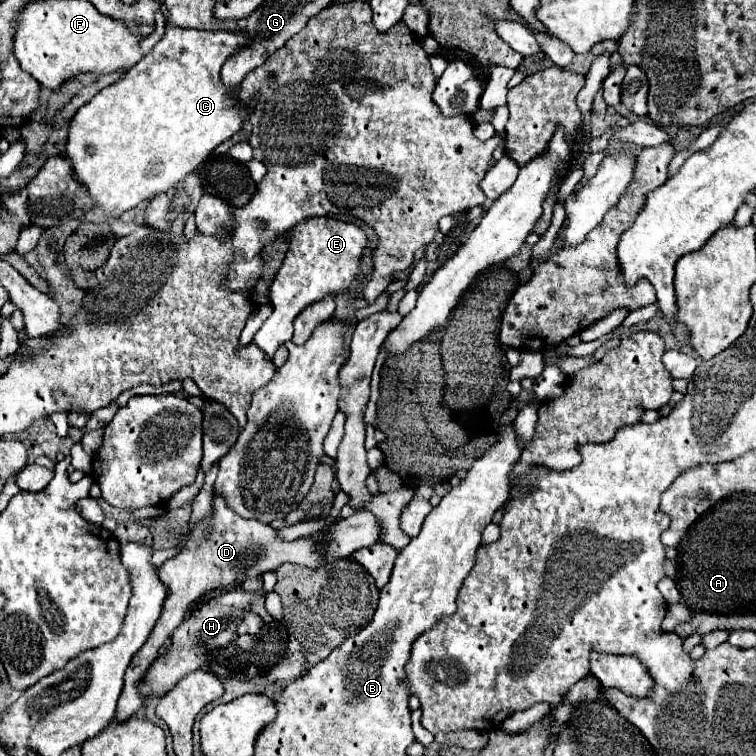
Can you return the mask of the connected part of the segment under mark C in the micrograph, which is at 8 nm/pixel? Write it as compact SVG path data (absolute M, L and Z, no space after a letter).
M165 5L163 13L167 17L167 31L155 49L143 57L139 65L131 67L123 79L101 89L69 123L67 159L73 165L73 177L87 189L93 205L101 207L109 217L119 217L157 193L175 187L183 177L193 173L219 143L235 135L249 115L249 109L241 103L237 105L235 93L219 79L219 71L227 57L245 45L245 31L177 29L171 25Z

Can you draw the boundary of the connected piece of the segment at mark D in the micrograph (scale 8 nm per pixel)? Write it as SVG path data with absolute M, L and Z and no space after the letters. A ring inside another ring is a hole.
M215 497L213 499L213 517L209 519L209 523L201 521L195 531L185 529L179 539L185 541L187 547L173 561L167 561L165 565L159 567L159 577L169 587L169 597L163 605L163 613L157 621L155 629L151 631L145 645L135 653L131 665L125 671L125 685L123 685L123 693L117 701L117 713L115 713L117 721L127 721L143 707L143 701L139 697L135 683L139 681L139 677L143 677L143 673L157 659L159 649L163 647L165 639L169 639L173 629L183 623L185 611L189 609L189 605L195 599L199 599L201 595L205 595L213 589L227 587L235 581L241 583L245 577L255 577L259 573L273 571L281 563L297 563L297 565L317 569L321 563L329 563L339 557L349 557L351 553L355 553L367 545L379 543L379 521L375 521L373 513L359 511L359 513L339 521L335 525L335 529L331 527L329 533L323 537L301 537L295 541L281 541L277 537L275 529L271 529L269 525L265 525L257 519L243 519L241 515L235 515L225 505L225 501L221 497ZM205 525L211 527L209 537L205 537Z

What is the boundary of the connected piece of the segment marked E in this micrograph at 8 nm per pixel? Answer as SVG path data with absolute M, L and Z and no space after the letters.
M309 217L307 221L295 225L285 259L271 285L269 299L273 313L253 337L253 343L257 343L271 359L275 349L293 337L293 321L307 305L313 305L329 295L345 293L351 287L359 275L365 249L367 235L353 223L345 223L335 217Z

